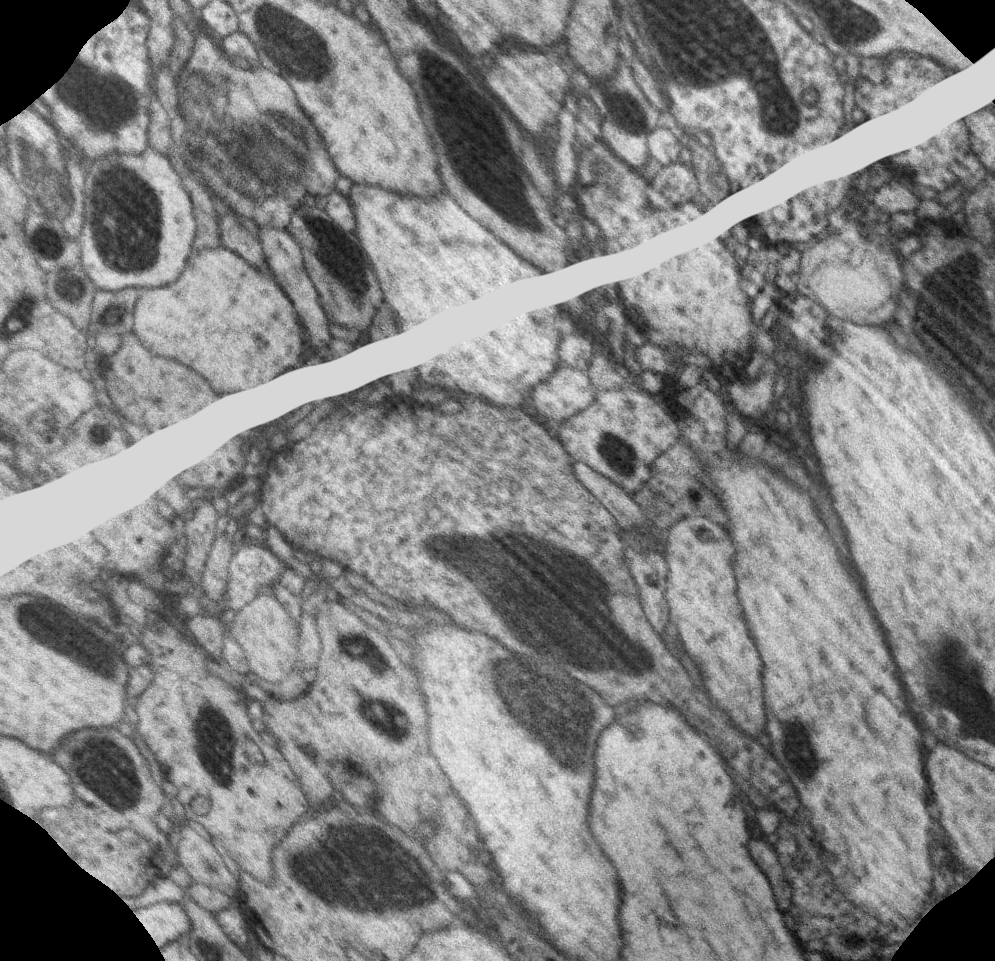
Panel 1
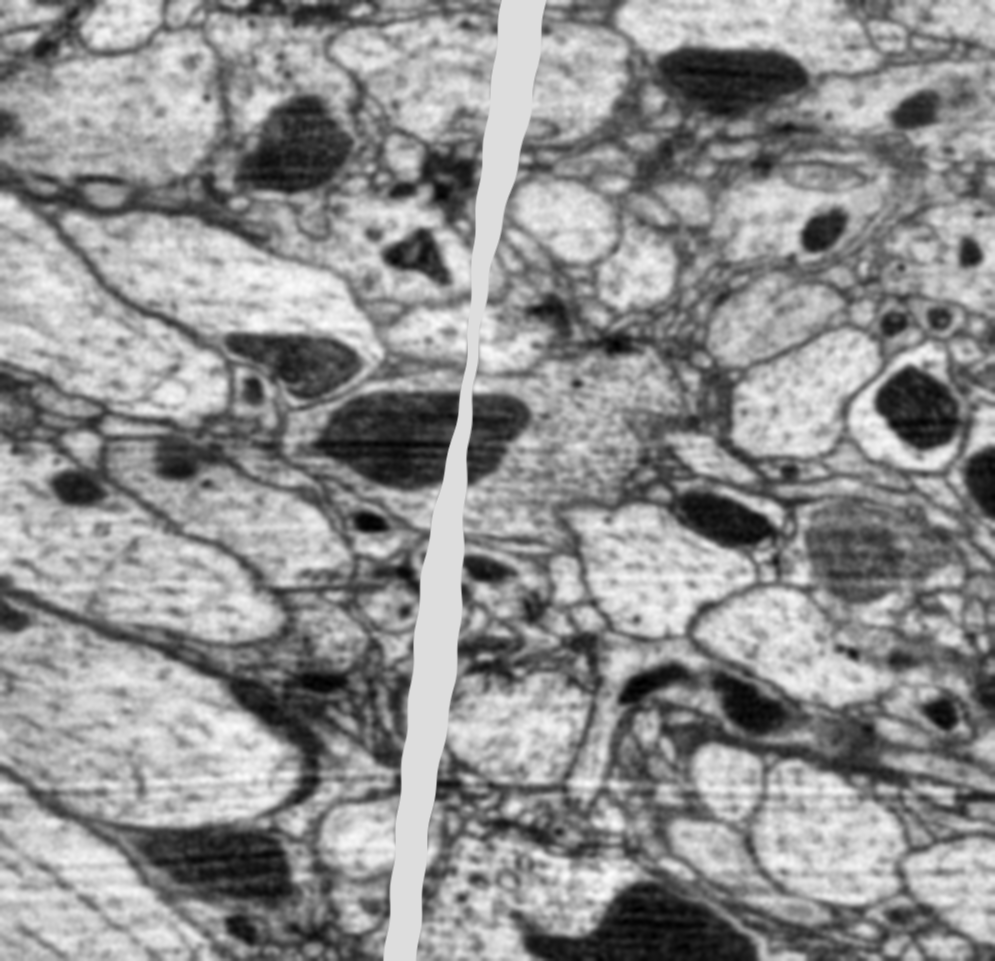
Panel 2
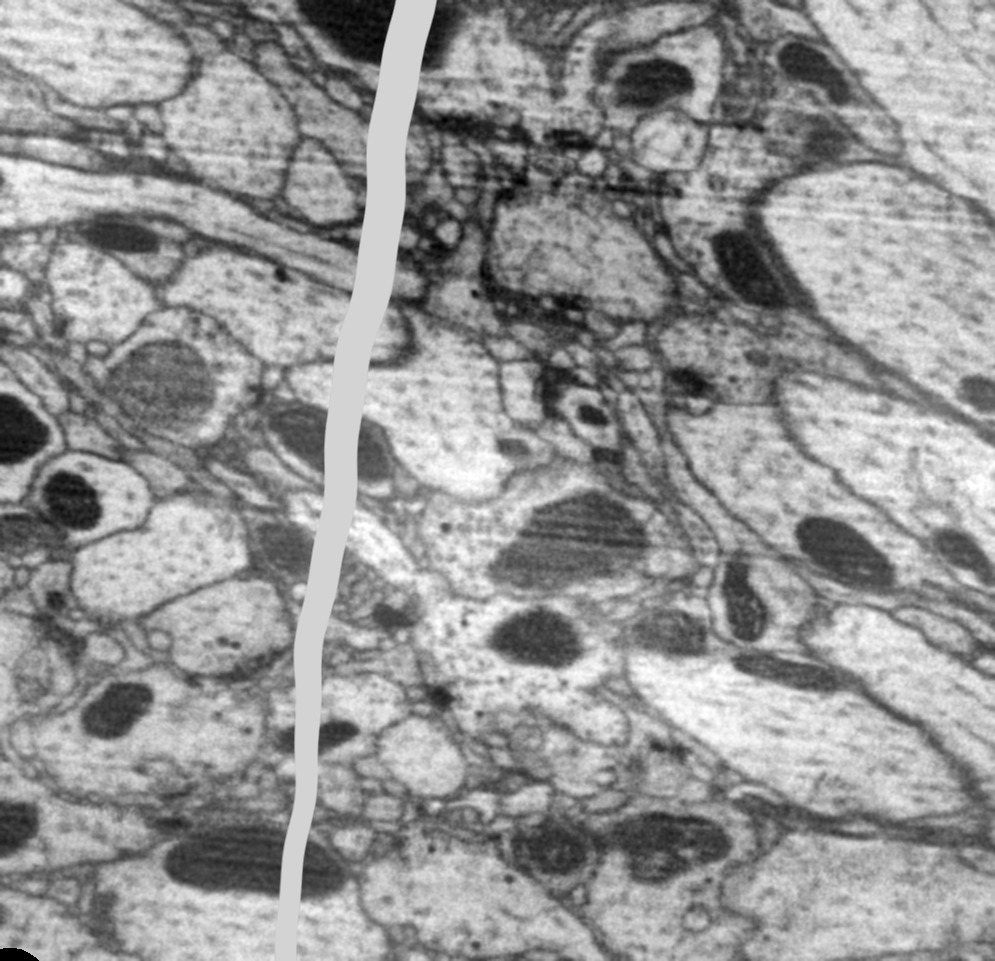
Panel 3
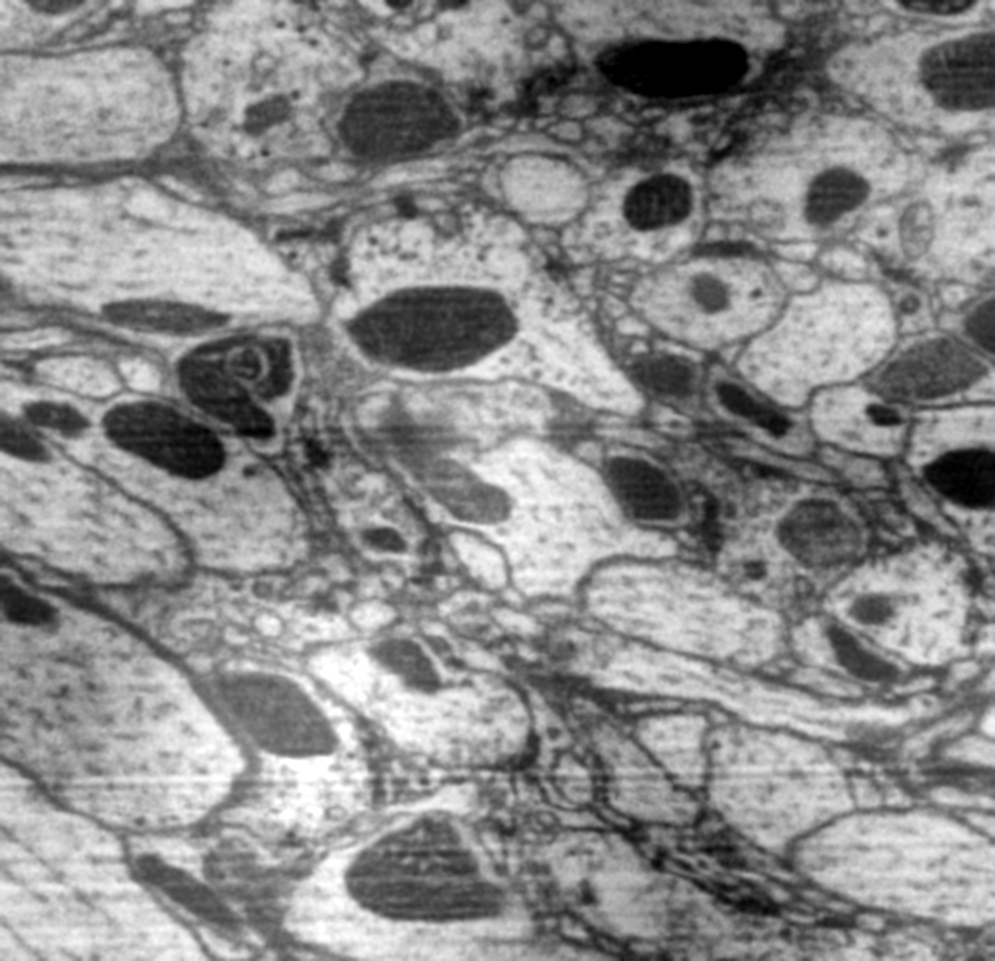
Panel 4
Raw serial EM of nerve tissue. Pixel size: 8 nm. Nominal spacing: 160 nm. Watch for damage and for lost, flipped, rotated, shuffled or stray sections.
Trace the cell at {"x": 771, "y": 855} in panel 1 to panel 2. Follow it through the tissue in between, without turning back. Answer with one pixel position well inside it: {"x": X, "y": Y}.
{"x": 43, "y": 393}

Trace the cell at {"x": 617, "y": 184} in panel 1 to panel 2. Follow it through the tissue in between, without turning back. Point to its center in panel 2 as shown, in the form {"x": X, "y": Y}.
{"x": 530, "y": 732}

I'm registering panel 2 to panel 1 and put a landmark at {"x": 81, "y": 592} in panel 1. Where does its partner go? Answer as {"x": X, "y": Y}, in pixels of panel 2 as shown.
{"x": 783, "y": 134}

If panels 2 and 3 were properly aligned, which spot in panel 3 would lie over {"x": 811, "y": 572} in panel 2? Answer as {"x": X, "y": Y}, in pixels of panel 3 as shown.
{"x": 208, "y": 362}

